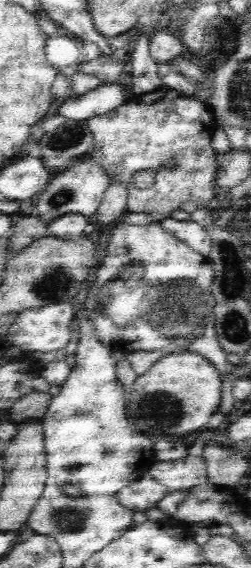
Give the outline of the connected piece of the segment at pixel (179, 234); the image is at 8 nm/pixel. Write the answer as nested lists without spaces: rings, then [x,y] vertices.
[[[166,218],[160,225],[168,233],[175,236],[181,242],[184,242],[189,248],[192,248],[198,255],[208,257],[212,250],[212,242],[207,231],[196,222],[178,222],[174,218]]]

